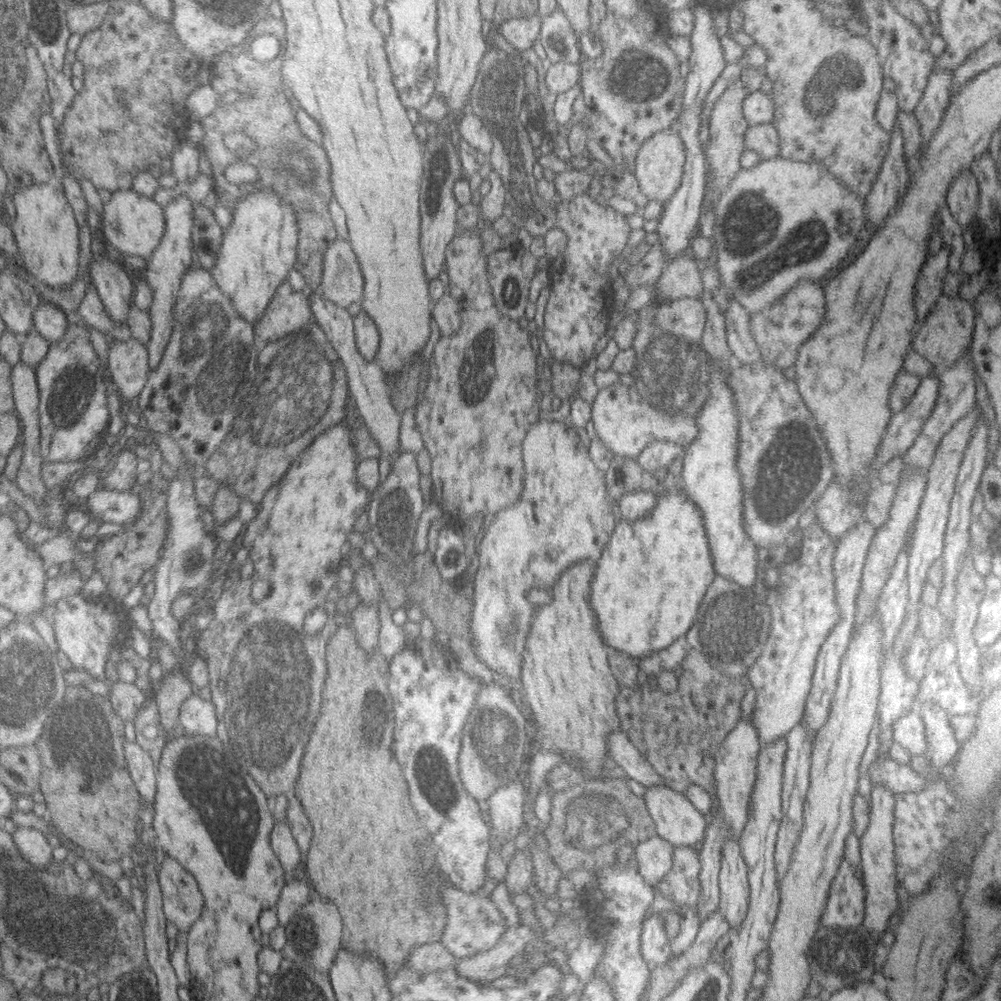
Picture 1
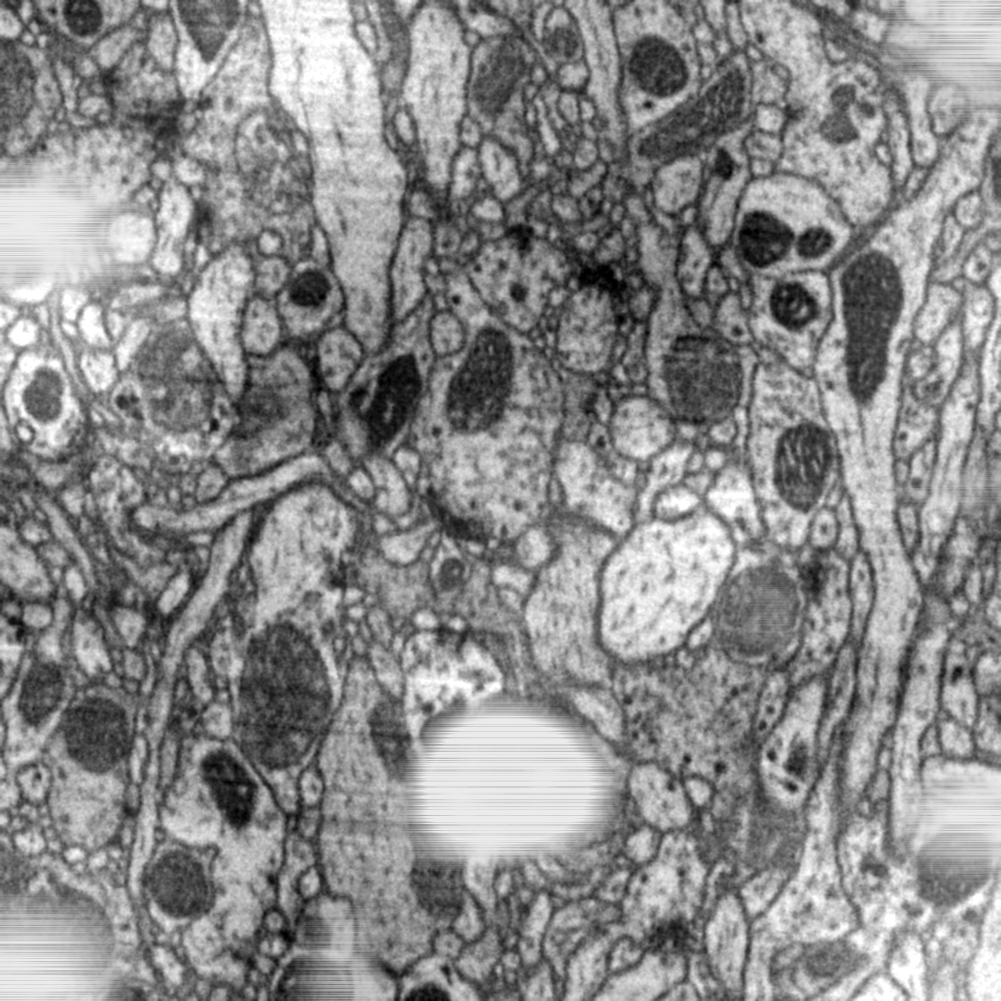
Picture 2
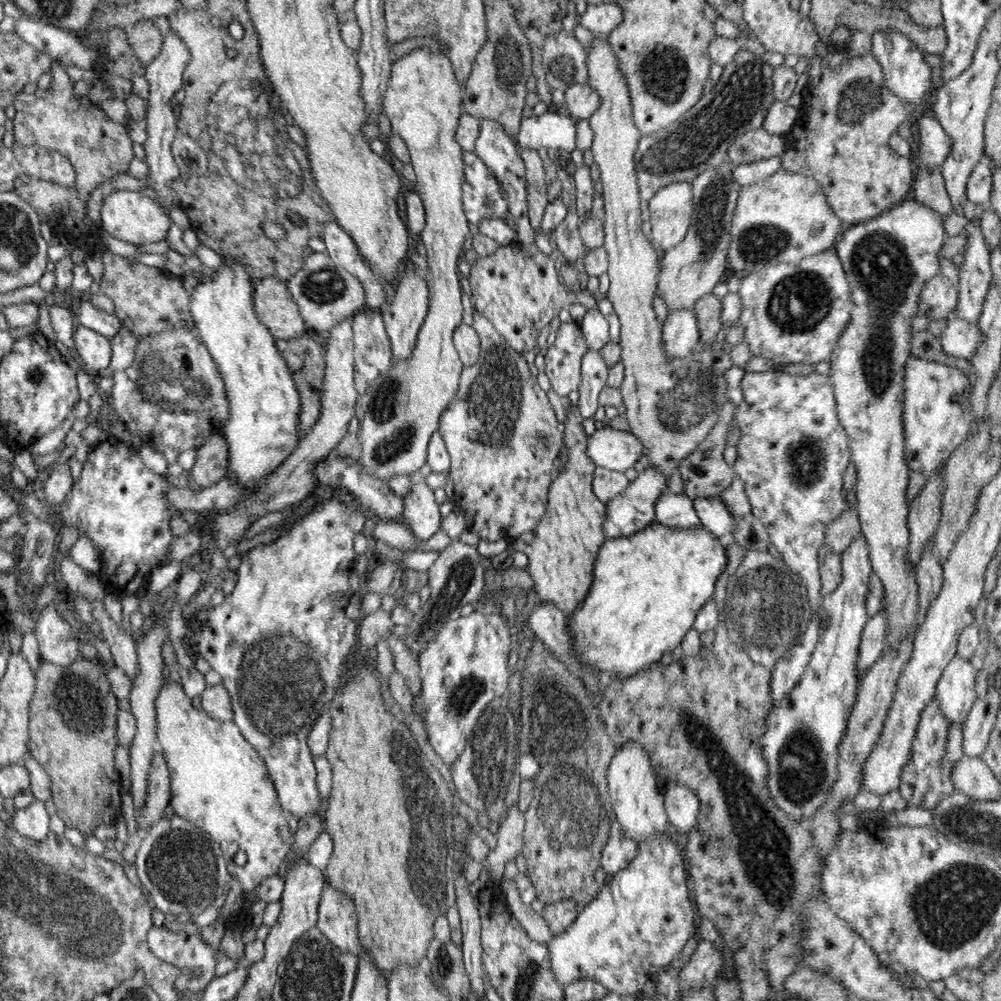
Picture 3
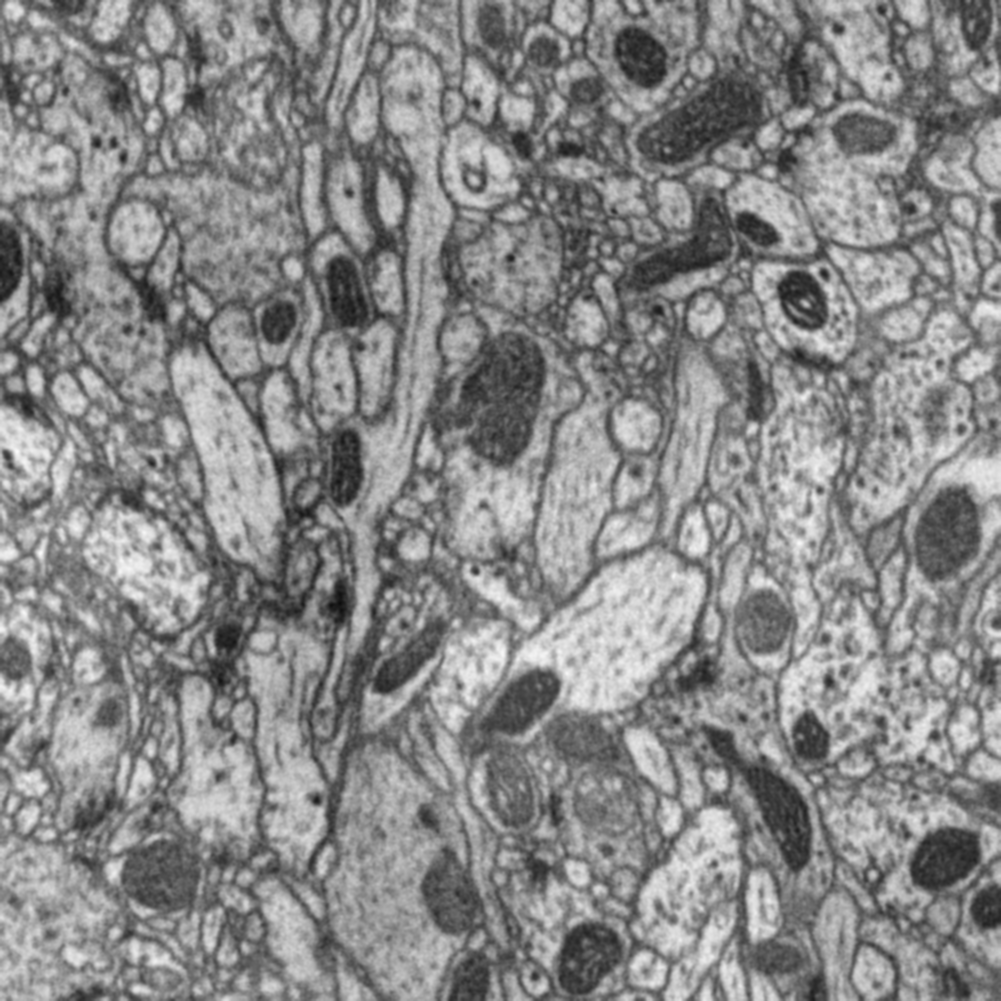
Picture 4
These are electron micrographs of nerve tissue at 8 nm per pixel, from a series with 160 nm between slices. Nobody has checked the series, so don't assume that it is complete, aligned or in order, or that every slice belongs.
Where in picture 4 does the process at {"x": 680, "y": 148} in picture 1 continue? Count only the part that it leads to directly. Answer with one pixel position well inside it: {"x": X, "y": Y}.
{"x": 675, "y": 204}

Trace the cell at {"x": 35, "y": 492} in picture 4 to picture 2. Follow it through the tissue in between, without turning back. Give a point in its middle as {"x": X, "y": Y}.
{"x": 39, "y": 392}

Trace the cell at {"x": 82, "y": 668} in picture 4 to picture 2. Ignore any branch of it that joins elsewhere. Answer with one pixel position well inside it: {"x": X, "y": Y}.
{"x": 88, "y": 646}

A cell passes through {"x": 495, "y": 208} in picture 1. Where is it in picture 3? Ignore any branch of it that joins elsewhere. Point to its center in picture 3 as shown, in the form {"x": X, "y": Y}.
{"x": 500, "y": 154}

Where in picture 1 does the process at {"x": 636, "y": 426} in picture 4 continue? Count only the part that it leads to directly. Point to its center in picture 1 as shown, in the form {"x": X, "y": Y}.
{"x": 621, "y": 418}

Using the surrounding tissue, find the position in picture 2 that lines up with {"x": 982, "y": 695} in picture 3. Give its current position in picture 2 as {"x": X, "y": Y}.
{"x": 980, "y": 664}

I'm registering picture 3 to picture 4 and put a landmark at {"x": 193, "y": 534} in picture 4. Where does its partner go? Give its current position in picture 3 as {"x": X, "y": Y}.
{"x": 183, "y": 498}

